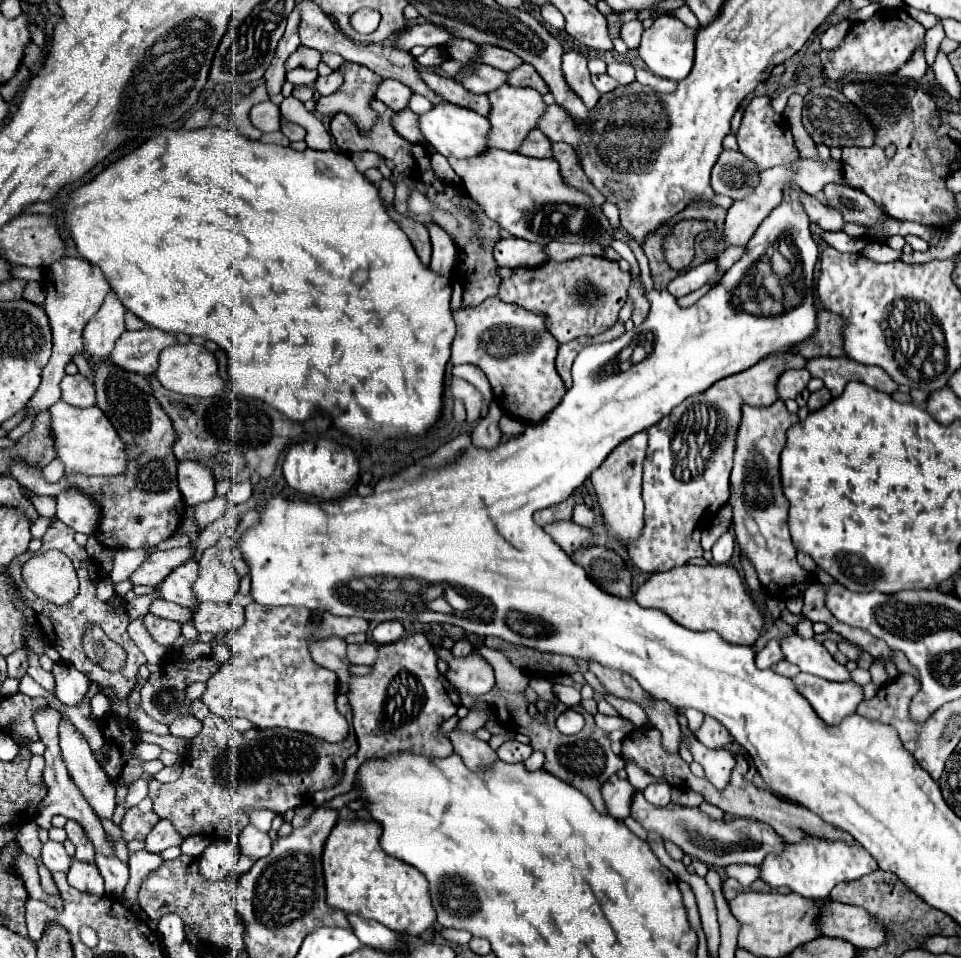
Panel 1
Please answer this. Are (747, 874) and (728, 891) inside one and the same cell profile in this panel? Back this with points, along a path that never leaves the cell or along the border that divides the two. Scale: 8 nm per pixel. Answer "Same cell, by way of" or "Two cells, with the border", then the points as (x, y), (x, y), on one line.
Two cells, with the border (726, 878), (735, 878), (737, 881), (739, 881), (739, 883), (741, 883), (741, 885), (743, 885), (743, 887), (746, 887), (748, 890)

